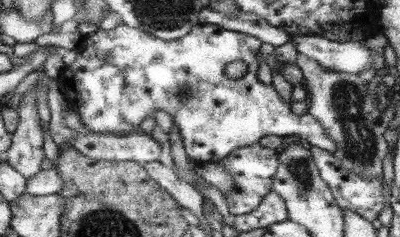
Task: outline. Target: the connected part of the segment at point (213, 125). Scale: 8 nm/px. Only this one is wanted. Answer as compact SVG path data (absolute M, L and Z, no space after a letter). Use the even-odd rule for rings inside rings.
M123 23L110 30L98 28L83 37L75 48L78 52L76 61L63 69L59 87L68 107L75 108L85 127L96 133L126 137L139 131L149 115L154 117L156 111L166 111L179 127L186 153L198 163L222 161L235 150L259 143L262 137L270 134L282 138L298 135L310 145L334 153L337 143L327 134L327 129L318 118L308 112L302 115L293 113L291 105L279 96L274 86L258 80L259 62L256 54L262 43L253 35L230 31L216 24L198 23L184 37L172 41L154 37ZM233 61L243 61L248 65L247 72L241 79L229 79L225 74L226 65Z

